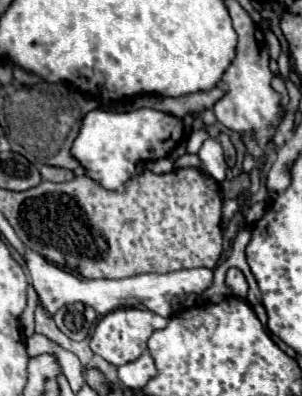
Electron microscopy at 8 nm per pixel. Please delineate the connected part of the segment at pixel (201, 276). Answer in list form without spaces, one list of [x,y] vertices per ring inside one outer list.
[[[26,249],[22,255],[26,263],[26,271],[32,279],[32,287],[36,289],[40,303],[48,309],[48,313],[56,313],[62,305],[78,303],[82,301],[88,307],[94,307],[98,315],[106,315],[116,309],[124,307],[146,307],[160,317],[168,319],[172,315],[172,297],[178,295],[188,295],[188,293],[204,293],[212,285],[212,269],[200,267],[200,269],[182,269],[166,275],[156,275],[156,273],[144,273],[144,275],[134,275],[126,279],[78,279],[76,275],[62,271],[54,263],[46,261],[42,255]]]

